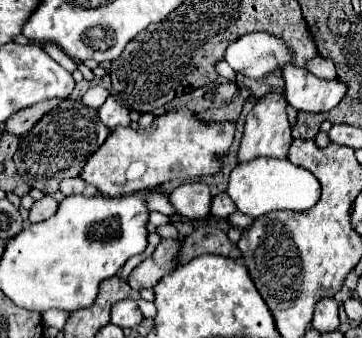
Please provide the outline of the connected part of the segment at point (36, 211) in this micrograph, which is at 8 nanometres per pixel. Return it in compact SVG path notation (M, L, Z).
M43 196L41 200L37 200L33 204L33 208L29 210L29 220L31 222L41 222L41 220L47 220L51 218L59 208L59 202L53 198L53 196Z

